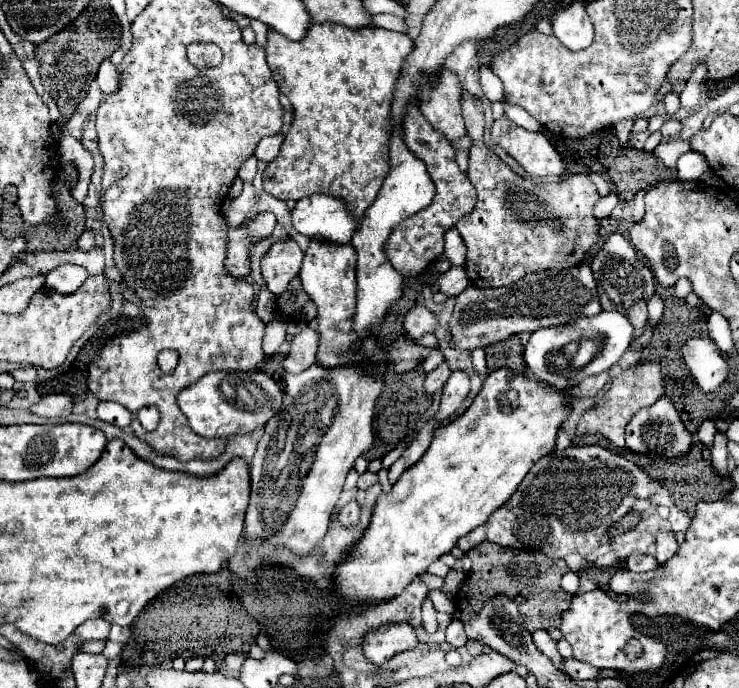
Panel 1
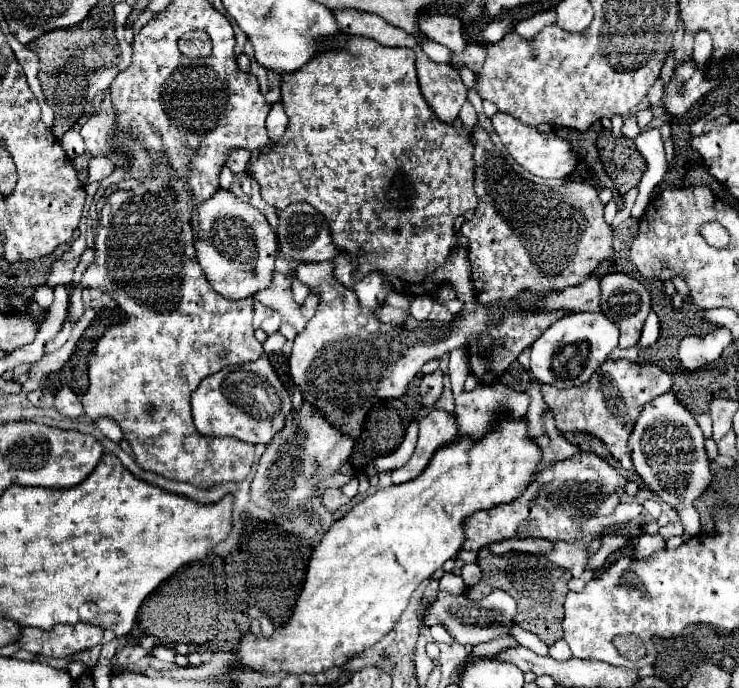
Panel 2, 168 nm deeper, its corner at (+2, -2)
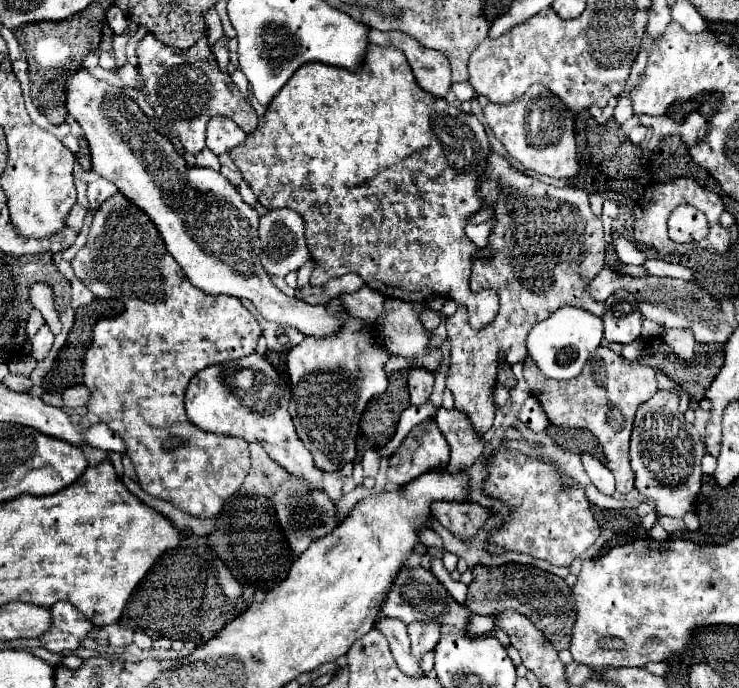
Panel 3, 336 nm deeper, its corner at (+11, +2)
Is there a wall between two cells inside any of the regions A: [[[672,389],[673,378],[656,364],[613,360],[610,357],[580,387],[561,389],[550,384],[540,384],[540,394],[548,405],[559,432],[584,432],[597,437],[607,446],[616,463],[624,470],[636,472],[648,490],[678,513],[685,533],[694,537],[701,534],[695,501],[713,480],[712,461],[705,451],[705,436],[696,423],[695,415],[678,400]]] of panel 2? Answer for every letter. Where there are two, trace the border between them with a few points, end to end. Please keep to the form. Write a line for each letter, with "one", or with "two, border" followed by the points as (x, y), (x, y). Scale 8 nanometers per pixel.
A: two, border (671, 390), (665, 391), (648, 401), (641, 409), (631, 429), (627, 450), (635, 471)

